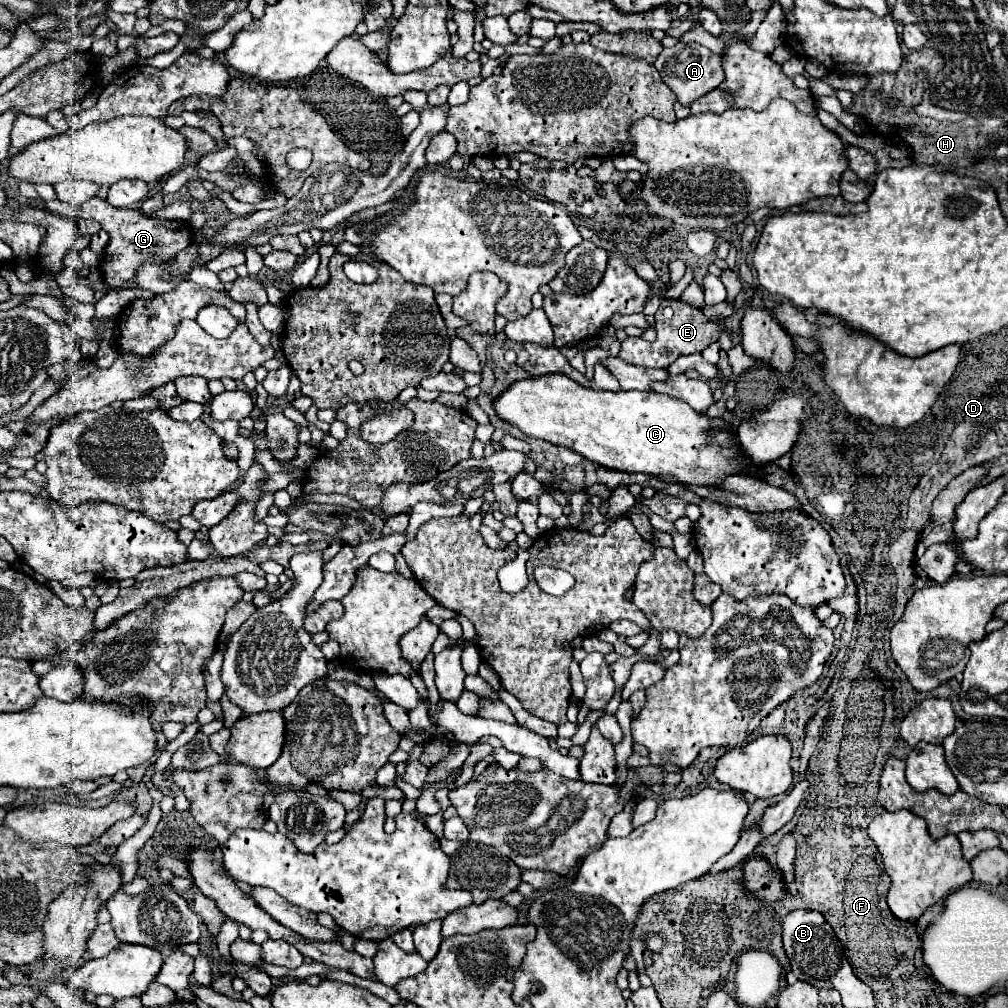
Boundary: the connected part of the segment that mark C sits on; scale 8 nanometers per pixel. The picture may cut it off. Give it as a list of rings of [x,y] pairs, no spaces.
[[[549,373],[541,377],[519,379],[509,385],[497,399],[493,399],[495,413],[509,425],[523,431],[527,437],[543,439],[559,447],[573,449],[585,459],[613,471],[623,473],[647,473],[663,481],[687,483],[687,485],[715,485],[731,473],[749,473],[751,465],[739,453],[733,433],[727,425],[715,425],[713,419],[693,411],[685,401],[669,395],[645,393],[645,391],[599,391],[587,389],[563,373]]]

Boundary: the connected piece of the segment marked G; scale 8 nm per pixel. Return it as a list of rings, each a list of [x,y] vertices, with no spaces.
[[[91,197],[89,201],[85,201],[85,205],[79,205],[79,207],[65,205],[61,199],[47,201],[45,205],[55,215],[65,215],[71,219],[83,217],[83,219],[93,219],[93,221],[101,223],[101,229],[109,233],[109,243],[105,247],[99,269],[101,269],[103,281],[107,281],[107,285],[111,285],[111,287],[121,287],[123,281],[133,279],[135,269],[145,261],[167,261],[177,251],[185,249],[187,241],[193,237],[193,231],[191,231],[191,227],[187,227],[185,221],[159,221],[153,217],[141,217],[139,211],[117,209],[101,197]]]

